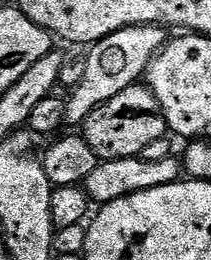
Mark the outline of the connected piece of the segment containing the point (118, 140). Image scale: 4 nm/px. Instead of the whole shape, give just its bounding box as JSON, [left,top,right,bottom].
[83,84,167,162]

